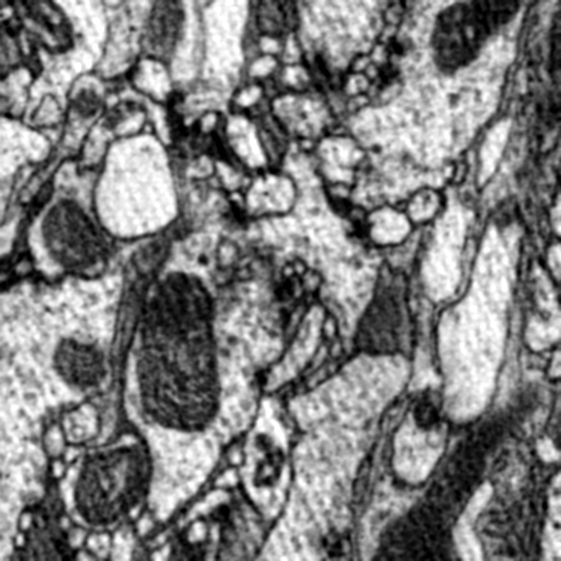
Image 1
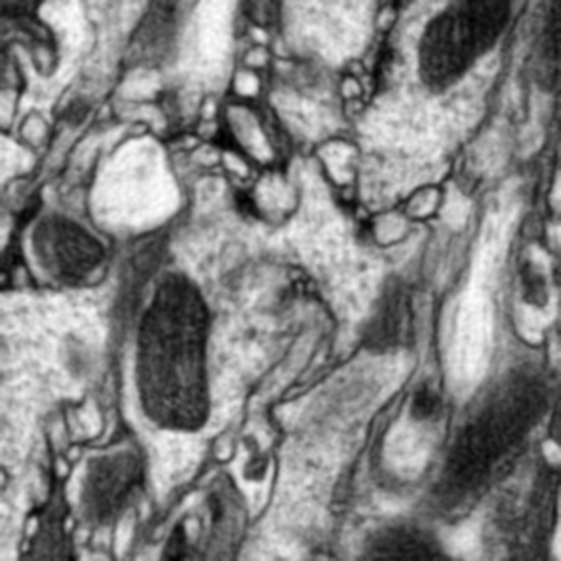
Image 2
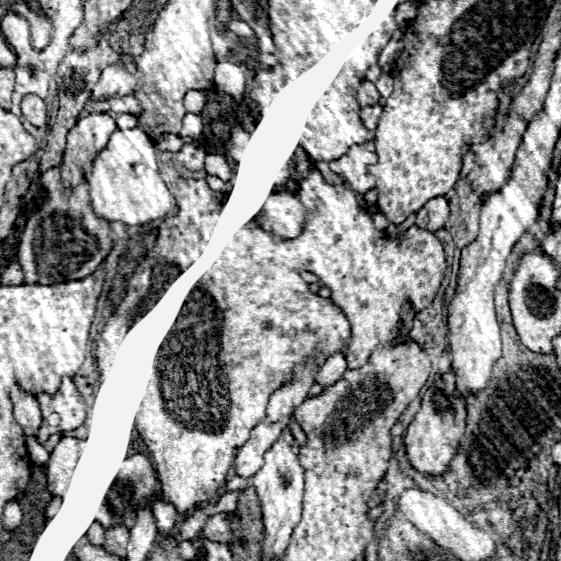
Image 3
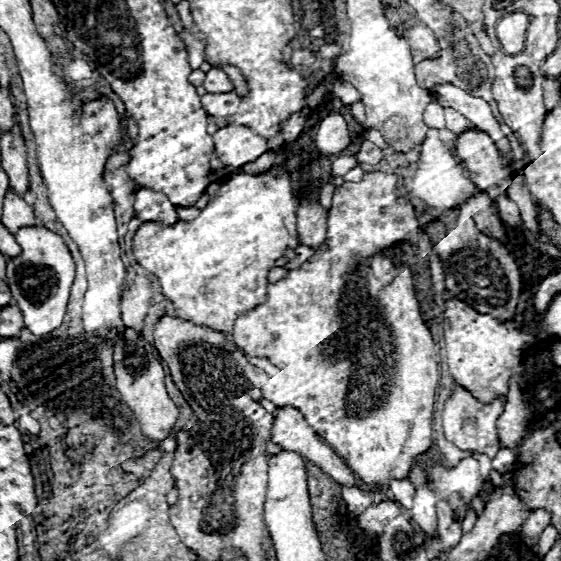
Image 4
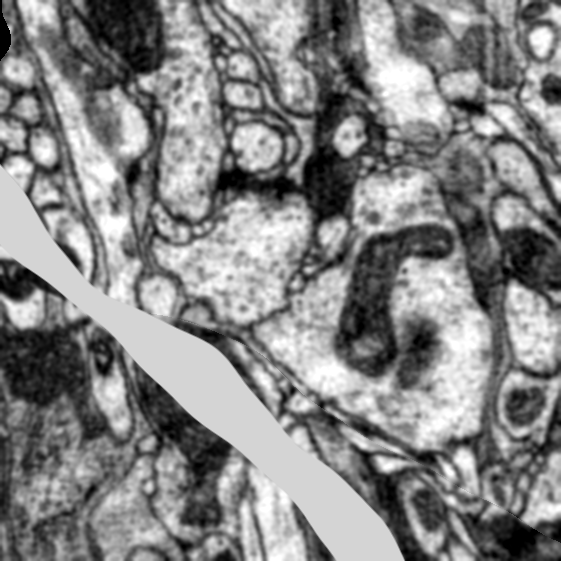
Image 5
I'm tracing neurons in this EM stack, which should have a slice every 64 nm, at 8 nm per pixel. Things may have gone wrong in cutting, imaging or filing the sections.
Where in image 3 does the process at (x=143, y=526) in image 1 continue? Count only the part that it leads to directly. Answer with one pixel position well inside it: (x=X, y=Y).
(x=165, y=513)

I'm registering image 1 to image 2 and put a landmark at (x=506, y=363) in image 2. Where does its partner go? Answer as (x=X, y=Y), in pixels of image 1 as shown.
(x=508, y=367)

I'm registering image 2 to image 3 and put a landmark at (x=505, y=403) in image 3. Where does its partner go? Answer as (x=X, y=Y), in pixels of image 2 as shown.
(x=493, y=396)

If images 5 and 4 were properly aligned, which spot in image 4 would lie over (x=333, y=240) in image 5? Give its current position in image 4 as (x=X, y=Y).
(x=314, y=241)

